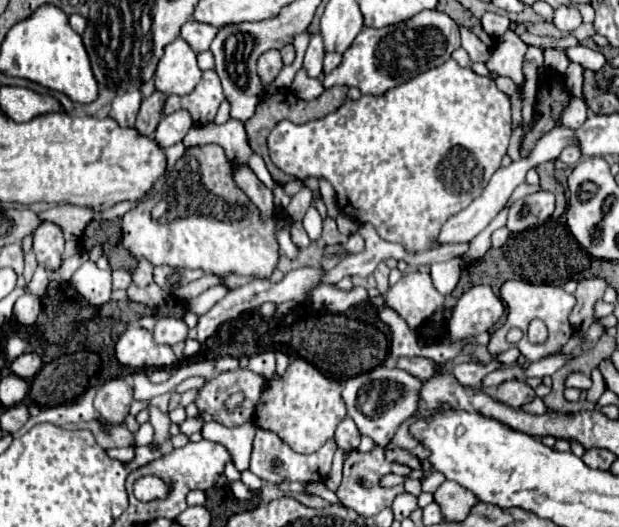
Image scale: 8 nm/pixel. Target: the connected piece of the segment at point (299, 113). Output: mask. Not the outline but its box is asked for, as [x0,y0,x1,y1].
[245,87,347,185]

